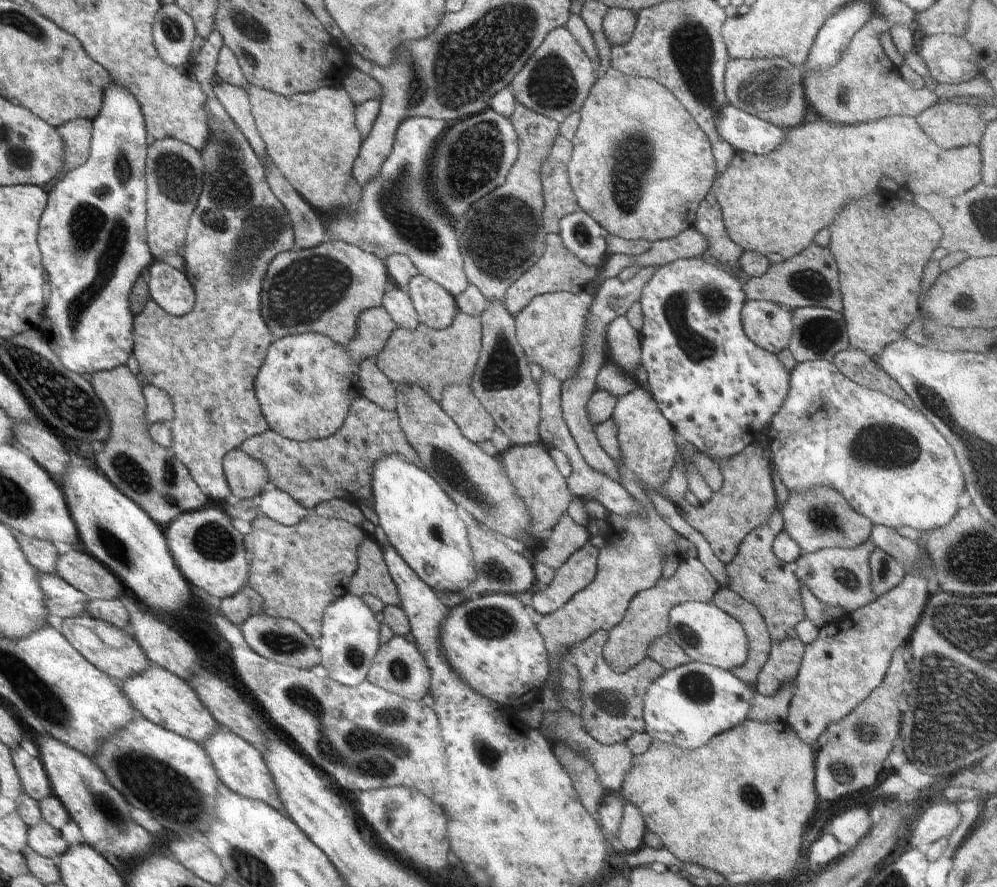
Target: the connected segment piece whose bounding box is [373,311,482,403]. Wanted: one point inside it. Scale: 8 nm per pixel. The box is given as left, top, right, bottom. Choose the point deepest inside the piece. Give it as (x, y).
(433, 359)

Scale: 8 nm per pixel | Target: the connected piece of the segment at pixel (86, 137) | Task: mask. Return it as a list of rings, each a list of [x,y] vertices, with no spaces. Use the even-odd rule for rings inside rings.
[[[76,119],[69,123],[64,123],[59,127],[55,127],[58,134],[63,138],[65,146],[65,165],[63,172],[52,183],[40,186],[46,192],[53,187],[53,184],[58,178],[62,178],[68,171],[82,166],[88,160],[91,151],[92,125],[92,121]]]

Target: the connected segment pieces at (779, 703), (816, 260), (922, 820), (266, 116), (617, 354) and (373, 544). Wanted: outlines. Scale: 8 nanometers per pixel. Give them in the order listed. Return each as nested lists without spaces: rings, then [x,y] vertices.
[[[784,685],[771,697],[765,697],[755,692],[751,702],[751,712],[749,713],[748,719],[760,722],[786,720],[794,689],[794,685]]]
[[[814,242],[800,254],[771,264],[761,277],[744,276],[740,281],[748,301],[770,301],[792,311],[802,307],[824,307],[840,313],[843,309],[836,259],[829,247]]]
[[[950,801],[933,803],[919,816],[918,824],[914,824],[908,836],[911,847],[916,850],[925,849],[942,836],[948,837],[961,821],[956,804]]]
[[[250,85],[246,89],[256,130],[265,142],[267,156],[274,161],[287,181],[309,205],[322,212],[330,212],[346,206],[349,198],[344,188],[346,184],[352,182],[353,166],[363,141],[355,123],[355,104],[350,95],[342,86],[320,87],[309,93],[296,93],[289,97],[256,85]]]
[[[625,315],[615,318],[605,332],[607,359],[631,374],[641,363],[641,338]]]
[[[366,535],[357,550],[358,566],[349,580],[350,593],[361,597],[371,594],[385,605],[401,606],[399,592],[384,564],[381,545],[372,535]]]

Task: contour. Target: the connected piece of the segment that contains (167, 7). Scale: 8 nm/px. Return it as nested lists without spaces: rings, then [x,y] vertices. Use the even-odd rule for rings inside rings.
[[[175,2],[162,4],[153,24],[153,43],[159,57],[170,66],[180,68],[189,62],[196,27]]]

